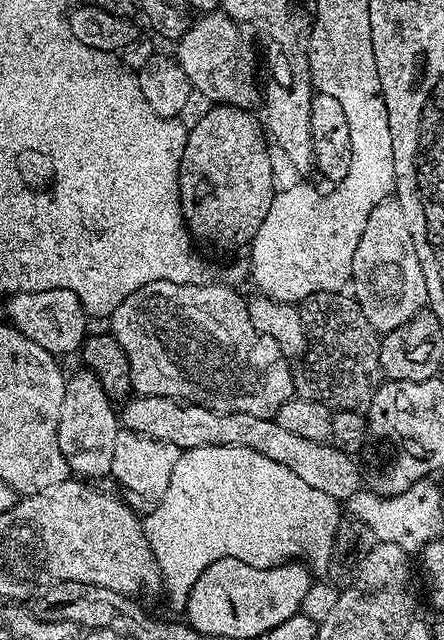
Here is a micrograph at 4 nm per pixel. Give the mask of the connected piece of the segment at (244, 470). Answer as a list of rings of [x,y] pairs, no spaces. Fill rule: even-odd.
[[[201,446],[182,450],[175,462],[166,493],[152,509],[154,511],[149,516],[144,516],[143,519],[145,536],[151,545],[153,556],[157,558],[164,592],[169,593],[169,599],[173,602],[177,613],[184,612],[185,602],[189,599],[189,591],[195,585],[195,581],[199,581],[199,573],[203,573],[203,569],[207,569],[209,565],[215,565],[215,561],[219,561],[223,557],[235,557],[247,565],[256,567],[278,567],[281,563],[288,563],[298,557],[303,557],[304,562],[314,572],[328,572],[335,533],[343,518],[343,511],[338,500],[327,497],[327,493],[319,493],[319,489],[311,489],[311,485],[307,485],[307,481],[301,480],[300,477],[295,477],[295,473],[291,469],[287,469],[287,465],[279,465],[279,461],[271,461],[271,457],[263,457],[263,453],[257,453],[253,449],[243,449],[242,446]]]

